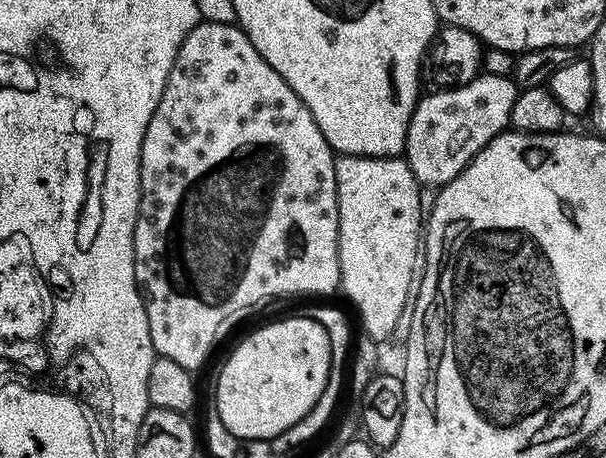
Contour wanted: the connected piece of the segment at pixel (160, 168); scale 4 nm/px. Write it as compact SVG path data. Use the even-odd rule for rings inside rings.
M205 19L198 26L194 26L194 30L190 30L190 34L186 34L186 38L174 58L174 66L166 78L166 86L162 90L162 98L146 126L146 134L142 138L142 154L140 155L140 213L134 226L134 274L136 275L136 285L140 287L140 294L144 298L144 309L146 310L146 318L150 326L150 342L154 351L156 351L157 357L165 356L170 358L170 362L178 362L178 366L182 366L186 371L193 374L199 373L199 368L207 362L208 355L212 352L212 339L215 338L216 331L220 328L220 323L223 320L230 319L235 312L244 312L247 308L252 308L255 304L260 304L263 300L270 299L271 296L288 296L291 292L313 292L316 296L324 296L327 292L334 290L336 292L341 287L339 266L339 196L335 184L336 159L337 157L334 155L331 146L326 142L326 138L322 138L322 130L318 130L318 122L314 122L314 118L310 114L308 107L302 102L302 98L298 98L298 94L294 94L294 90L282 78L282 74L278 74L278 70L274 70L274 66L270 66L270 62L266 62L266 58L262 58L262 54L258 54L254 42L250 42L248 35L239 26L232 22L223 24L220 20Z

